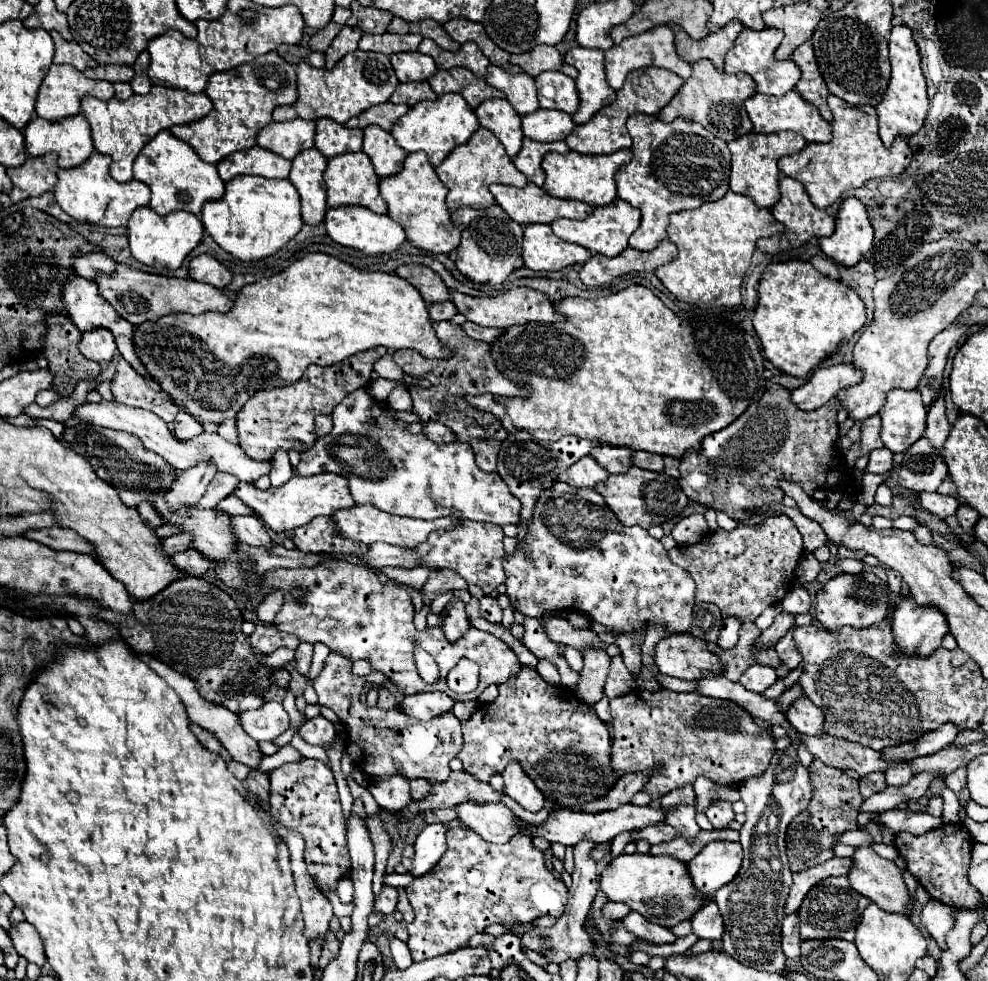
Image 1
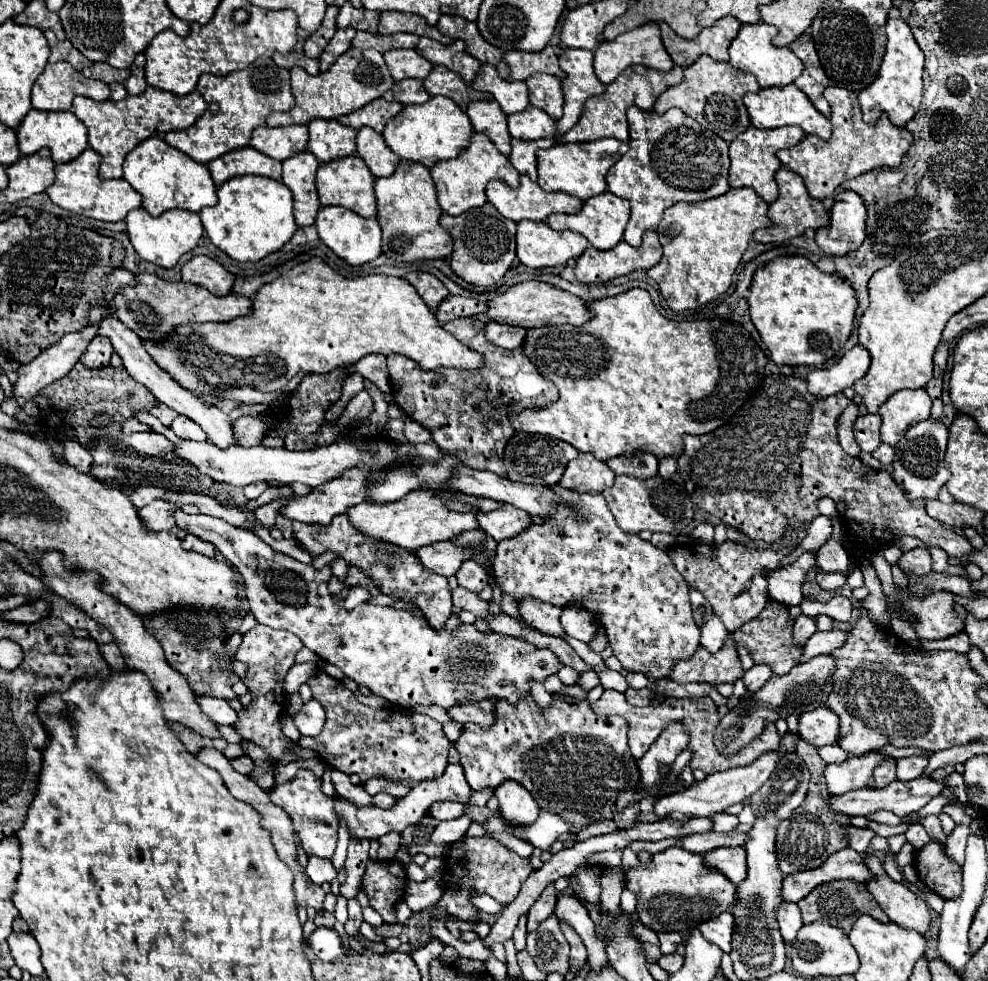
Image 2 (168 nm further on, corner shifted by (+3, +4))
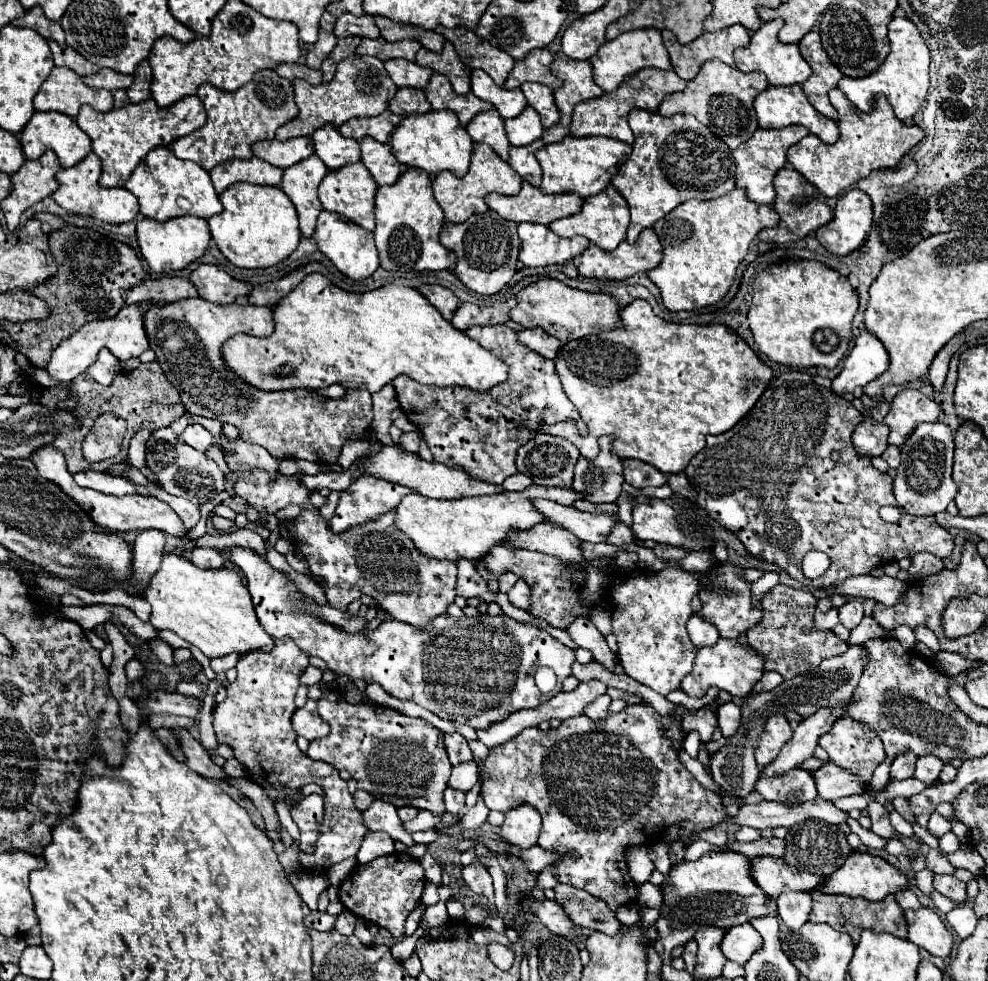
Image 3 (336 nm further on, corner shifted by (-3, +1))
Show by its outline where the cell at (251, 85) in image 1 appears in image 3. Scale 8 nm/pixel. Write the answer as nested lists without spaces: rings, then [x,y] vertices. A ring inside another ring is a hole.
[[[260,70],[248,84],[234,92],[204,84],[198,88],[198,96],[206,108],[208,120],[198,132],[174,140],[172,152],[182,160],[196,162],[204,170],[212,170],[216,164],[232,158],[250,158],[256,140],[272,140],[278,126],[298,116],[292,82],[278,76],[274,70]]]

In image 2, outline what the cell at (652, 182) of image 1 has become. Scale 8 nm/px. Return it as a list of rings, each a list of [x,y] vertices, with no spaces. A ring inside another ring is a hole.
[[[628,107],[630,141],[628,151],[612,165],[606,175],[608,191],[630,201],[630,221],[624,231],[624,241],[640,247],[642,233],[654,229],[666,207],[678,201],[704,201],[730,191],[728,185],[728,143],[716,133],[702,129],[692,117],[680,109],[670,109],[664,115]]]

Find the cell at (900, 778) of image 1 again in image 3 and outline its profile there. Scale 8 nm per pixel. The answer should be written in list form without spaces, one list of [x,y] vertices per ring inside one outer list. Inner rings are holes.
[[[920,756],[916,762],[916,770],[914,770],[914,778],[924,782],[926,786],[934,784],[938,780],[938,774],[942,770],[944,762],[938,760],[936,756]]]

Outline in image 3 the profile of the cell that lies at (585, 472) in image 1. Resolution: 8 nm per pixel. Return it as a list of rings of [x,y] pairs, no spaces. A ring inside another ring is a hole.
[[[604,438],[604,446],[598,458],[580,458],[574,468],[572,488],[584,494],[588,502],[616,502],[622,492],[624,476],[622,462],[618,456],[610,454],[610,438]]]

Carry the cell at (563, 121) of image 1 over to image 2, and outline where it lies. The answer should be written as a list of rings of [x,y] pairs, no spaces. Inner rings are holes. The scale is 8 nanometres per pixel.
[[[528,105],[524,111],[508,115],[508,131],[514,139],[532,141],[542,137],[554,137],[556,121],[548,119],[544,111]]]

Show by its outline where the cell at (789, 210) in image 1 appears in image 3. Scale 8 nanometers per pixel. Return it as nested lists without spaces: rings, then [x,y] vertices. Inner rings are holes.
[[[782,168],[774,178],[774,186],[776,186],[774,210],[780,214],[780,224],[778,224],[778,228],[762,230],[758,234],[758,240],[762,240],[762,242],[796,242],[796,240],[808,236],[810,232],[818,230],[820,226],[826,226],[832,220],[832,210],[824,202],[824,196],[810,182],[806,182],[802,178],[802,174],[798,174],[796,170]]]

